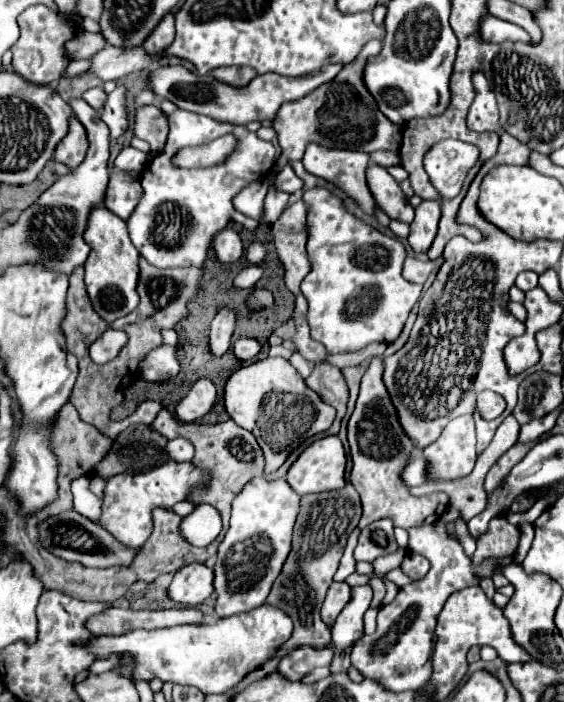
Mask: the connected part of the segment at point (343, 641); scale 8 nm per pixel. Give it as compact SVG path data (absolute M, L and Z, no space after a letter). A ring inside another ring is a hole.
M369 584L351 588L351 600L333 624L333 642L337 650L351 648L363 636L363 614L369 608L371 598L373 590L369 588Z

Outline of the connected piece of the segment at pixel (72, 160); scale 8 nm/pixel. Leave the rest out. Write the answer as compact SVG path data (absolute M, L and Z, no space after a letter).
M71 118L69 134L61 140L61 144L55 150L55 160L69 166L71 170L85 160L87 154L87 134L85 128L77 122L77 118Z

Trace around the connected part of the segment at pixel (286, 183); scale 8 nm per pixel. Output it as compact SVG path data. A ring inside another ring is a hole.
M285 166L281 172L277 172L273 184L275 184L275 190L287 192L287 194L291 194L291 192L295 192L295 190L299 190L303 186L303 182L295 176L291 166Z

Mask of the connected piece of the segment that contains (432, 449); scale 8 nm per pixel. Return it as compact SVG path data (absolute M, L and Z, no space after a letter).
M459 416L451 420L443 434L423 448L423 456L427 460L427 482L469 476L477 460L473 418Z

